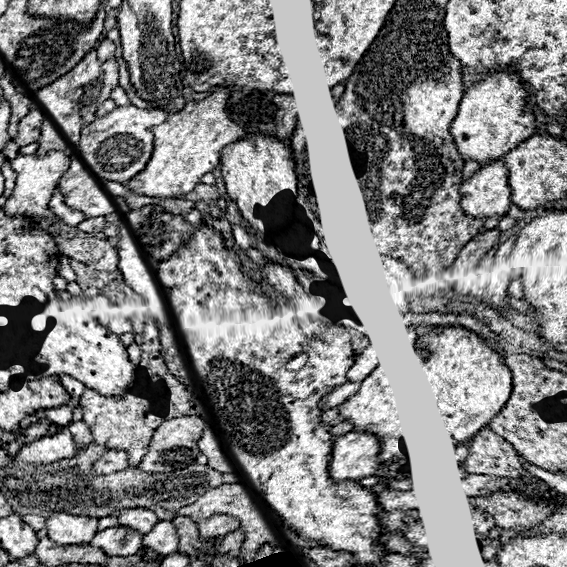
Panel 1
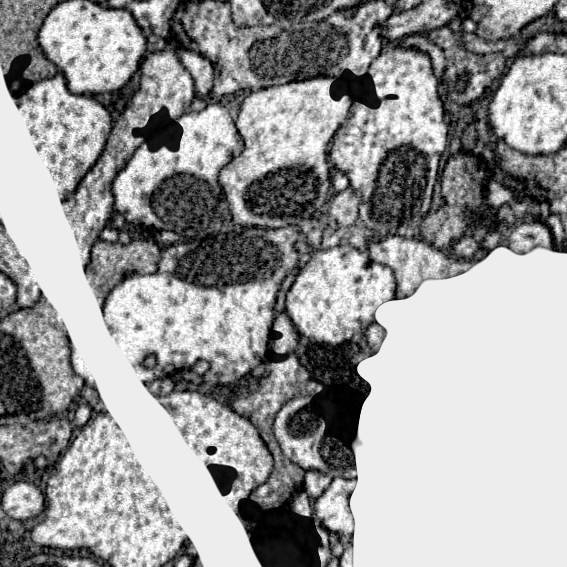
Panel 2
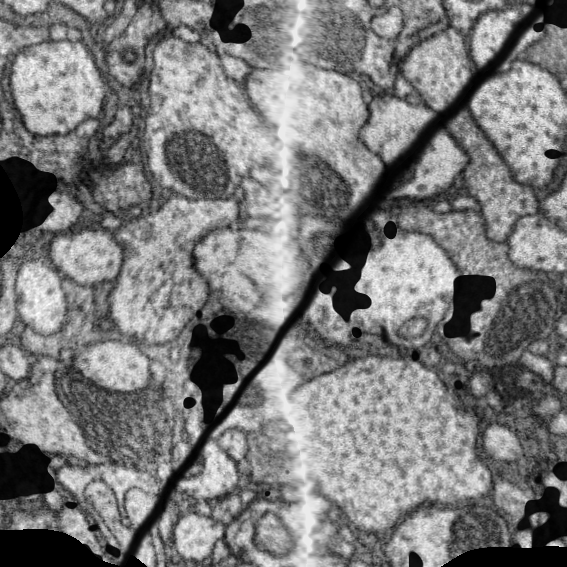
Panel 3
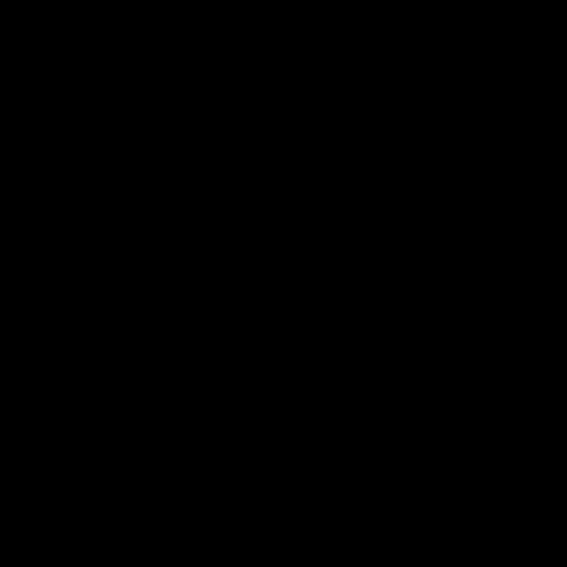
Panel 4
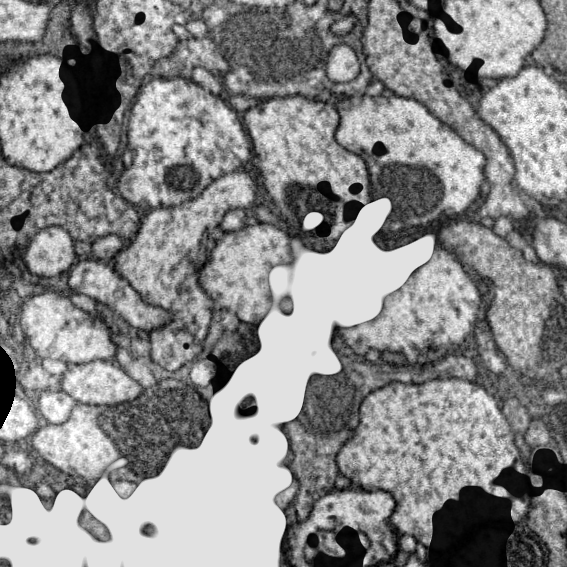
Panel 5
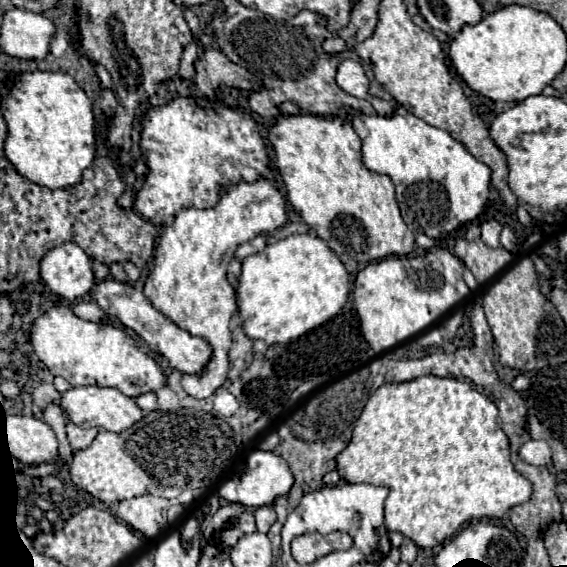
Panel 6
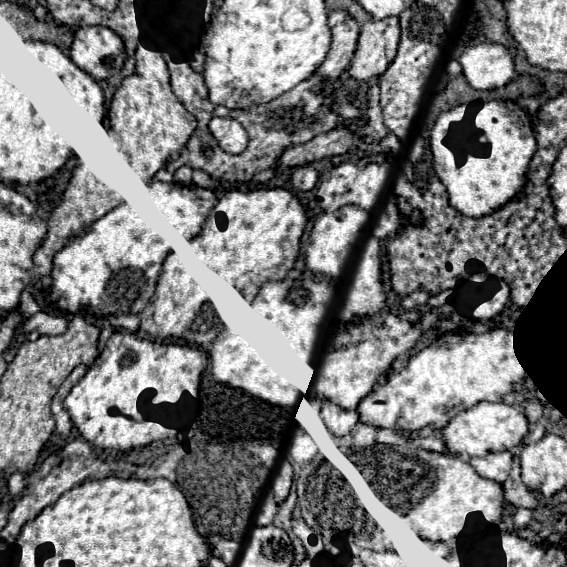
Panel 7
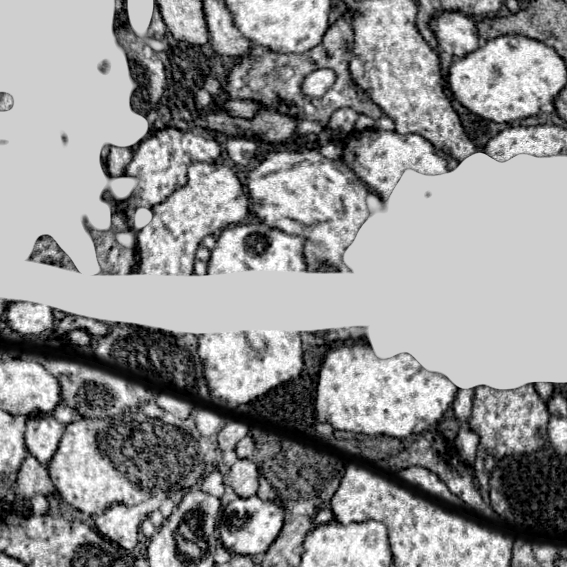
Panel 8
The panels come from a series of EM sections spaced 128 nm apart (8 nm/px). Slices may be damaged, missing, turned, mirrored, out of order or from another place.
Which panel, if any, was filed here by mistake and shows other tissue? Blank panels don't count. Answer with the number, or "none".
1

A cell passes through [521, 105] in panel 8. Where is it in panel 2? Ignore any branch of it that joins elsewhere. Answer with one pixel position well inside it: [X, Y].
[97, 48]

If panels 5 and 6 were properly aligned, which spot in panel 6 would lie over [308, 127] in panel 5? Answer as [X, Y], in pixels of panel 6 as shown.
[324, 140]

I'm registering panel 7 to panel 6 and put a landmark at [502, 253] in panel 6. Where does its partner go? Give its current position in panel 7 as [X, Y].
[55, 336]

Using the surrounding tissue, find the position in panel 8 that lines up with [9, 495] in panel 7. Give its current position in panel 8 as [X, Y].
[494, 481]

